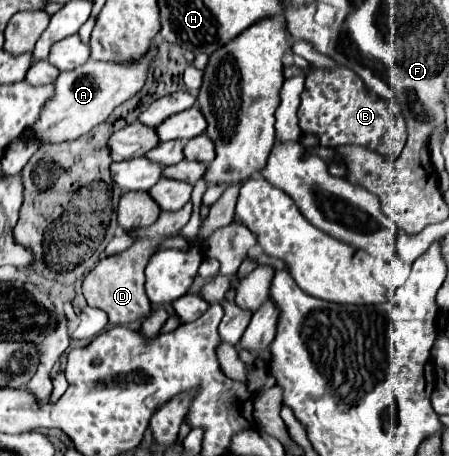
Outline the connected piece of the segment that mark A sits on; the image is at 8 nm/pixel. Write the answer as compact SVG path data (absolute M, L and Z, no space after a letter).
M147 55L133 63L97 63L87 61L81 67L71 71L61 71L55 81L53 97L43 105L39 119L33 123L31 129L25 131L25 137L35 139L39 145L73 141L91 131L95 125L103 123L115 107L131 99L145 83L149 59Z

